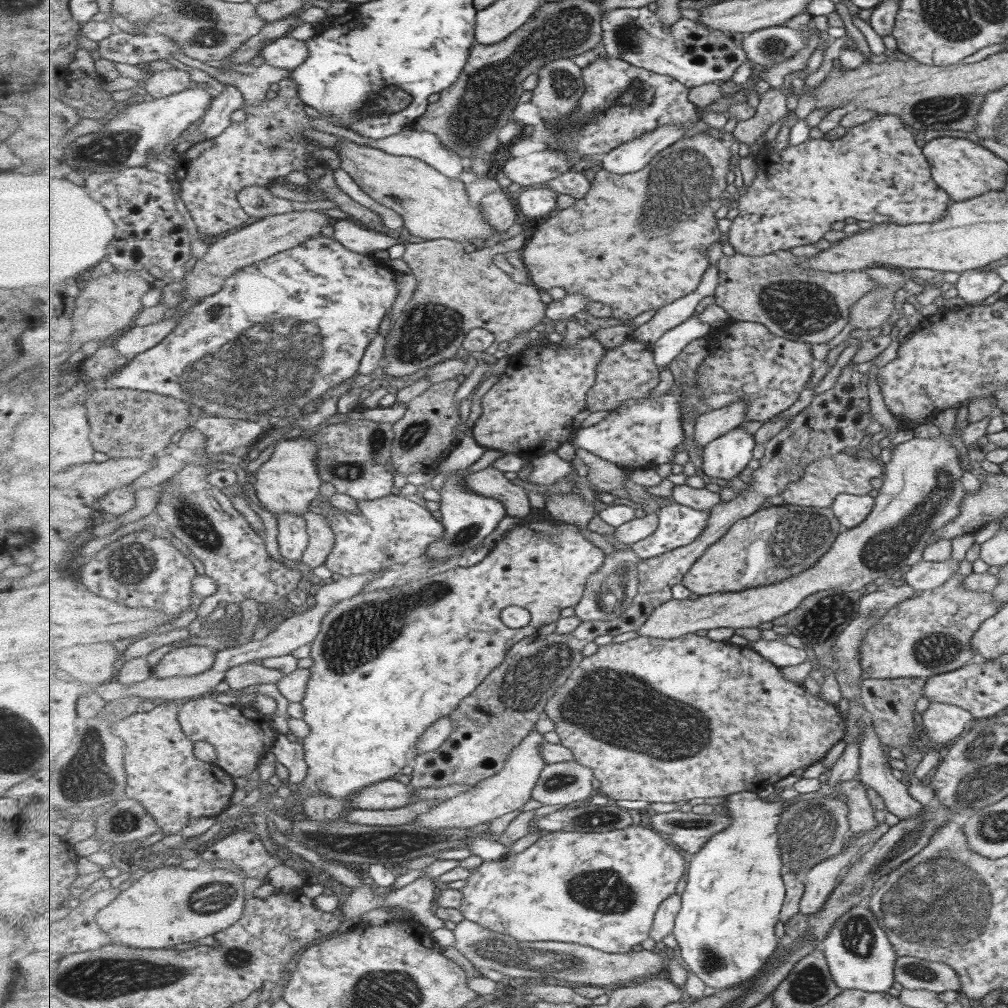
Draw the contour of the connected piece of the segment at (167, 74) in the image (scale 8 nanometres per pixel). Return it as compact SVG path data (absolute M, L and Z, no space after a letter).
M169 69L149 75L146 80L146 91L154 100L159 100L184 92L196 85L196 80L191 79L189 73Z

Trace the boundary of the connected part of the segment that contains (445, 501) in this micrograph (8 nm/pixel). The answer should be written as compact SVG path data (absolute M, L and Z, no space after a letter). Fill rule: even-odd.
M471 474L457 475L447 478L438 492L441 494L440 512L442 513L442 522L446 526L446 535L431 548L427 550L425 559L429 561L449 561L451 558L459 558L463 552L476 549L493 532L497 531L499 523L507 517L506 505L502 500L497 500L491 496L481 496L477 492L471 492L466 488L466 480Z

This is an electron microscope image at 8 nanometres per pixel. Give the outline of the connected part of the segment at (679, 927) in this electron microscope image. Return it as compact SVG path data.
M756 791L732 794L720 805L720 810L733 819L731 826L713 835L706 845L689 857L686 887L682 893L682 909L676 918L672 934L679 946L678 956L706 986L717 990L748 986L765 969L765 962L777 950L781 938L775 934L777 922L782 920L781 908L785 900L784 876L781 876L780 830L781 815L794 802L769 802Z

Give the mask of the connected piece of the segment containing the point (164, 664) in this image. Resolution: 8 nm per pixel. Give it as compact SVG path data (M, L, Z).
M188 645L171 649L153 668L153 676L171 678L173 676L195 676L215 664L217 653L211 653L207 647Z

